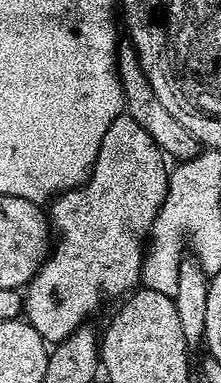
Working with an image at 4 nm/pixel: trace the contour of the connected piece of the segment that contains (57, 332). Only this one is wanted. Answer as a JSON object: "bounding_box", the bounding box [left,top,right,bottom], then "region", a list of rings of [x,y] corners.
{"bounding_box":[23,116,170,343],"region":[[[121,116],[114,120],[114,124],[110,124],[110,128],[106,128],[106,136],[102,136],[102,148],[98,148],[96,163],[92,166],[92,172],[88,175],[87,182],[83,186],[77,186],[74,190],[66,190],[63,194],[57,194],[55,198],[51,199],[50,230],[54,235],[55,241],[57,238],[60,243],[57,246],[55,243],[51,247],[50,253],[40,263],[40,268],[37,270],[36,275],[28,281],[28,285],[23,291],[23,317],[44,337],[45,343],[60,343],[64,338],[75,332],[76,329],[83,327],[88,322],[87,318],[103,304],[104,298],[117,297],[116,299],[119,299],[121,296],[137,289],[140,282],[140,270],[144,266],[144,256],[146,253],[144,245],[149,241],[155,216],[159,212],[160,206],[163,205],[164,198],[168,195],[168,175],[170,170],[167,165],[164,167],[164,162],[166,163],[166,155],[163,150],[158,148],[158,144],[154,144],[154,140],[150,140],[150,132],[146,132],[146,128],[140,127],[132,118]]]}

